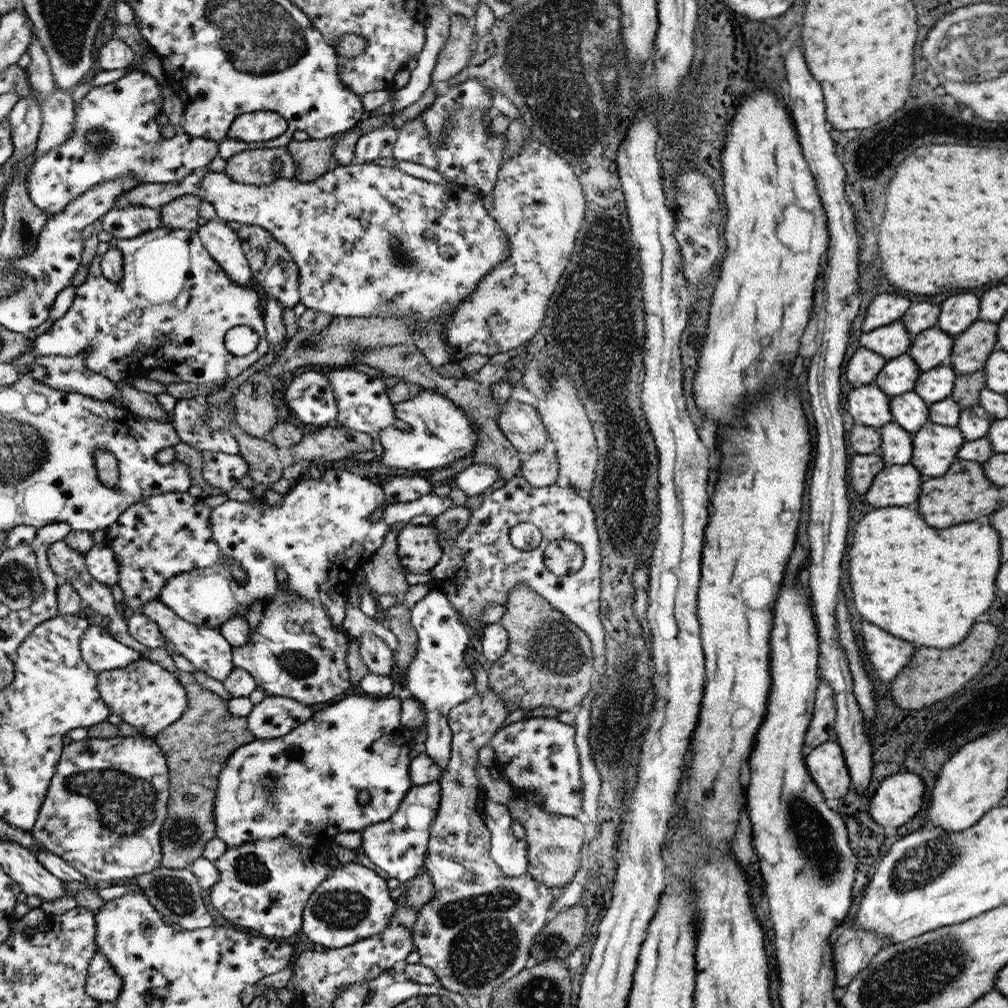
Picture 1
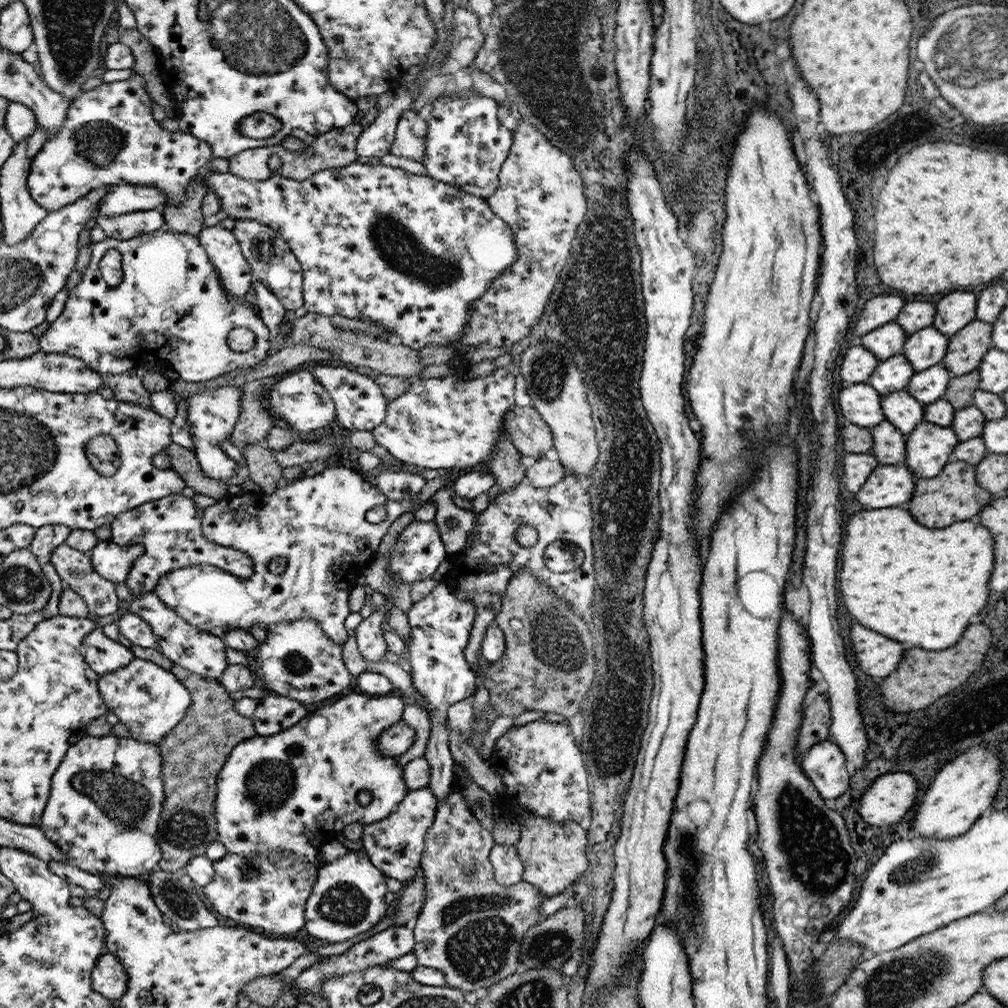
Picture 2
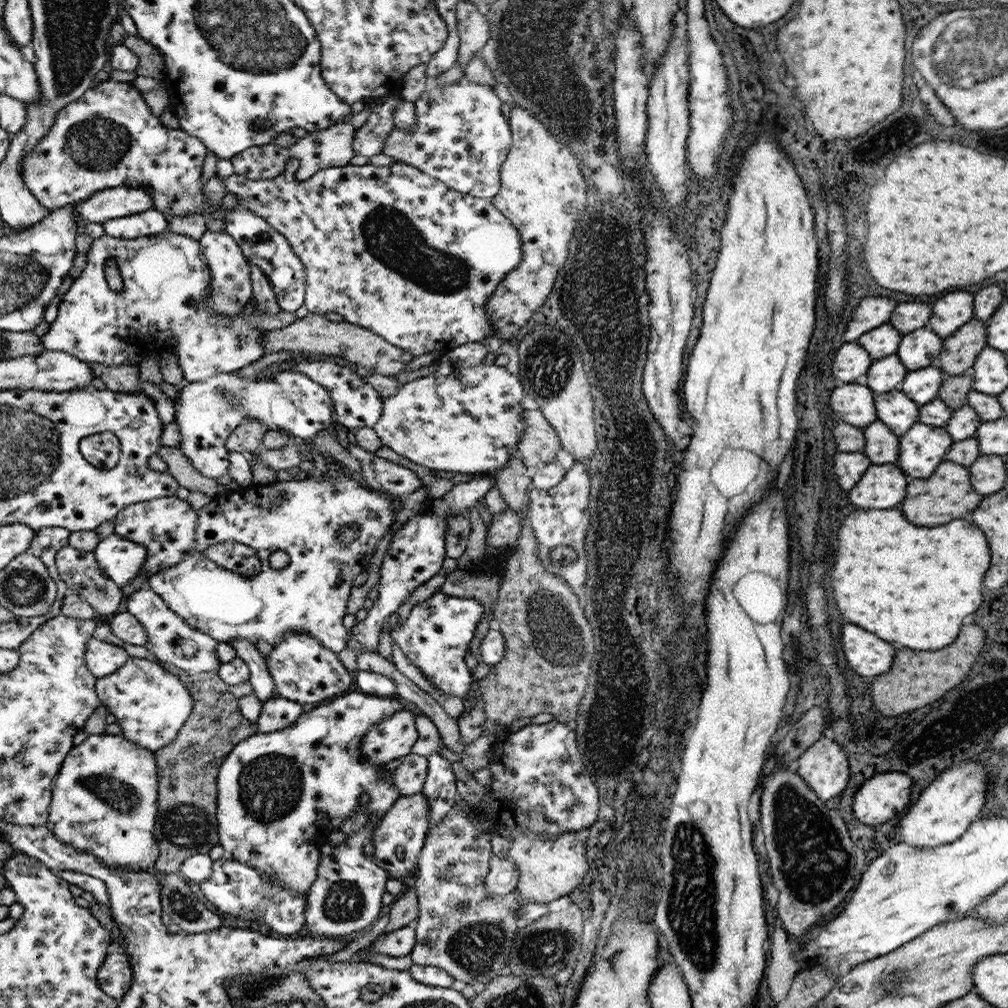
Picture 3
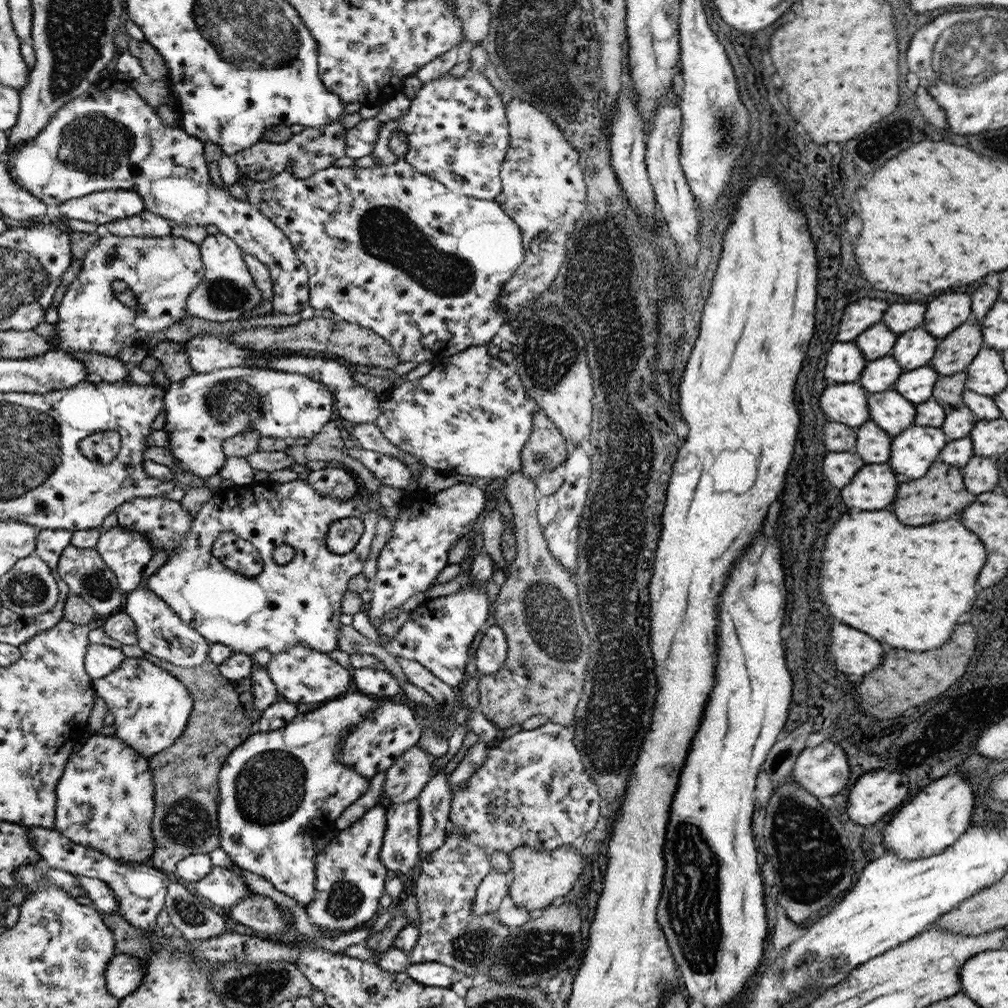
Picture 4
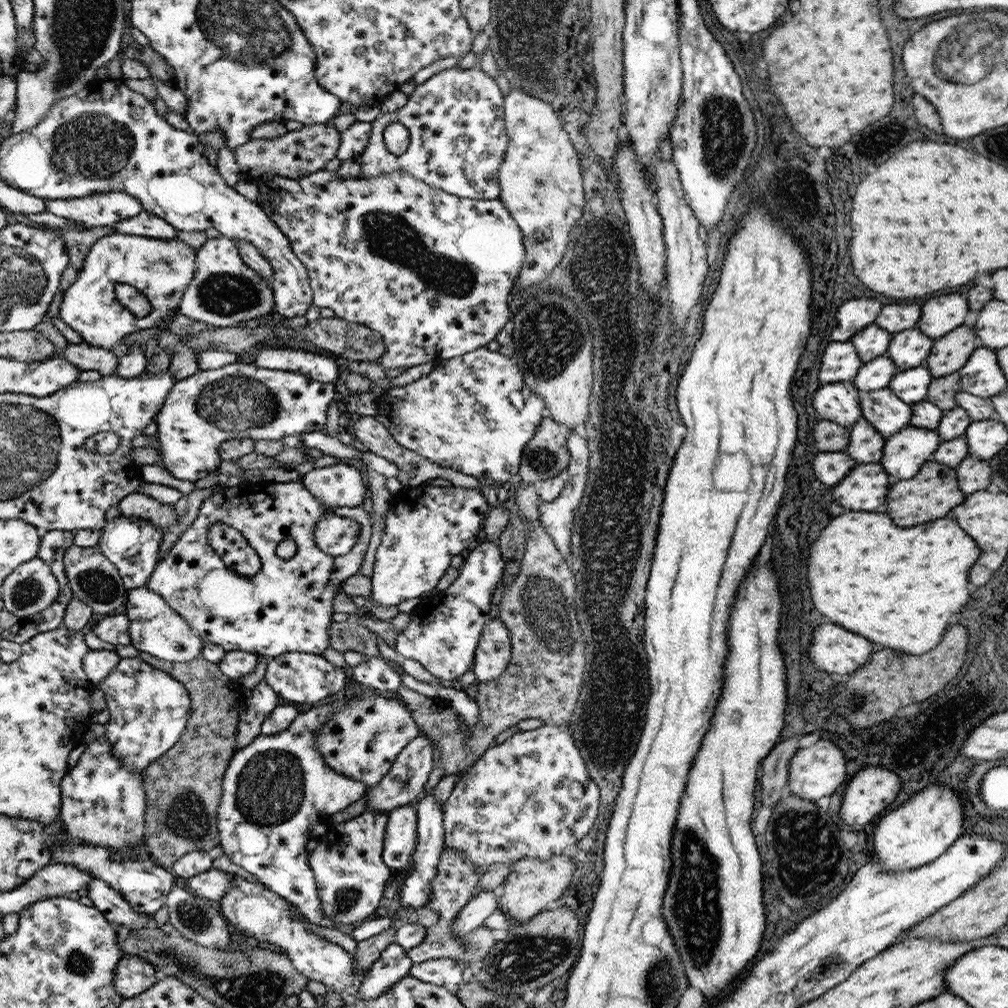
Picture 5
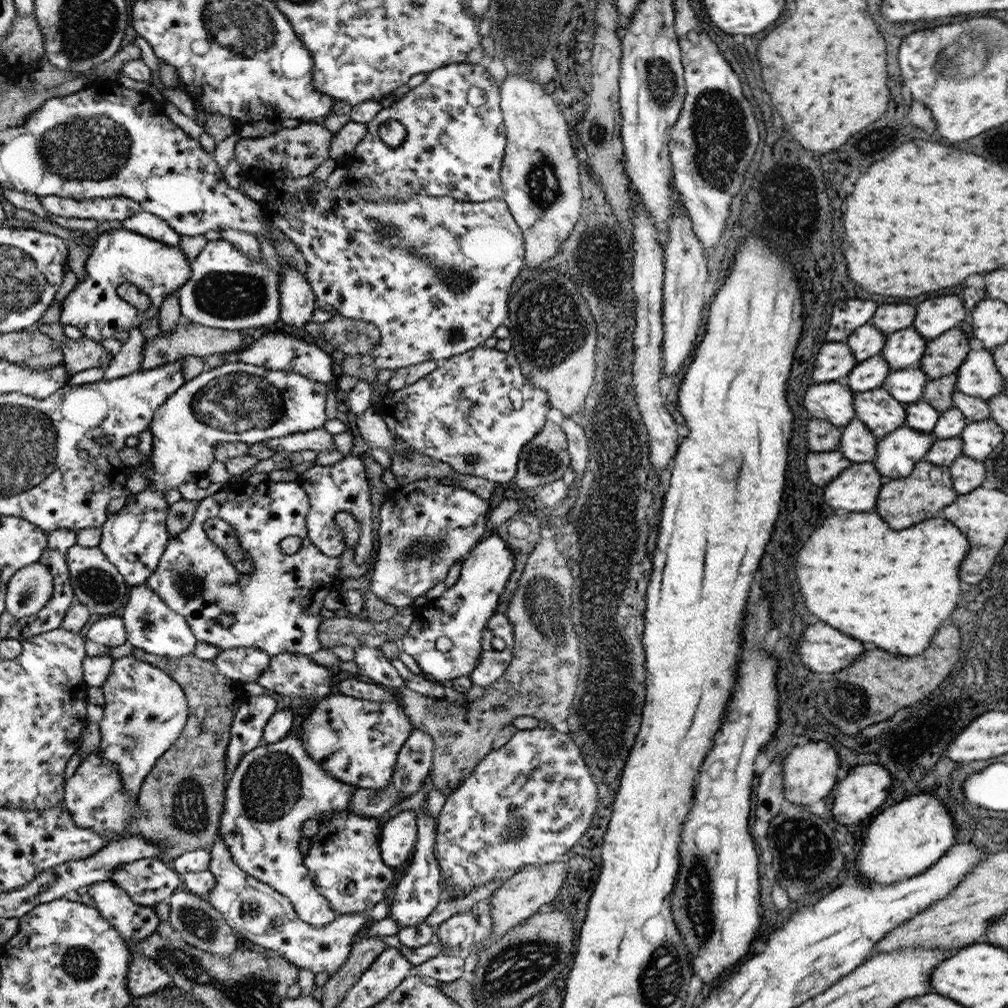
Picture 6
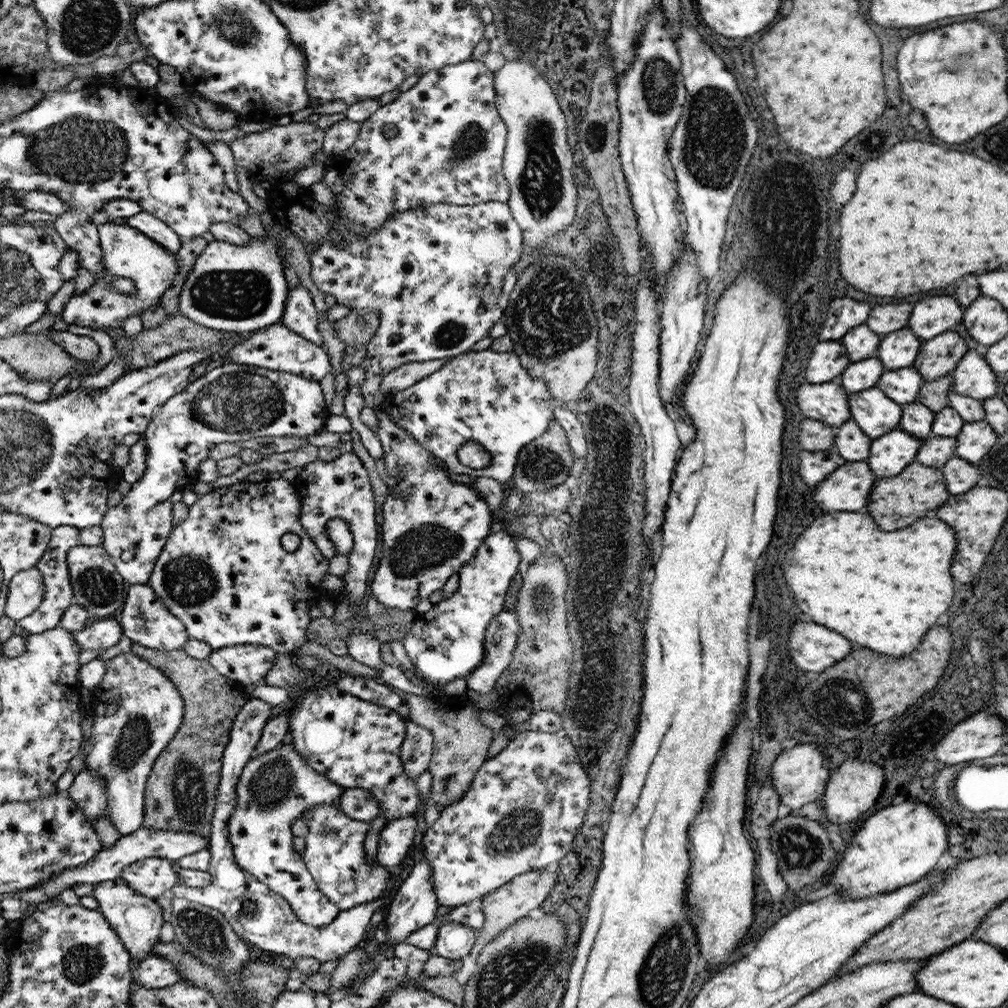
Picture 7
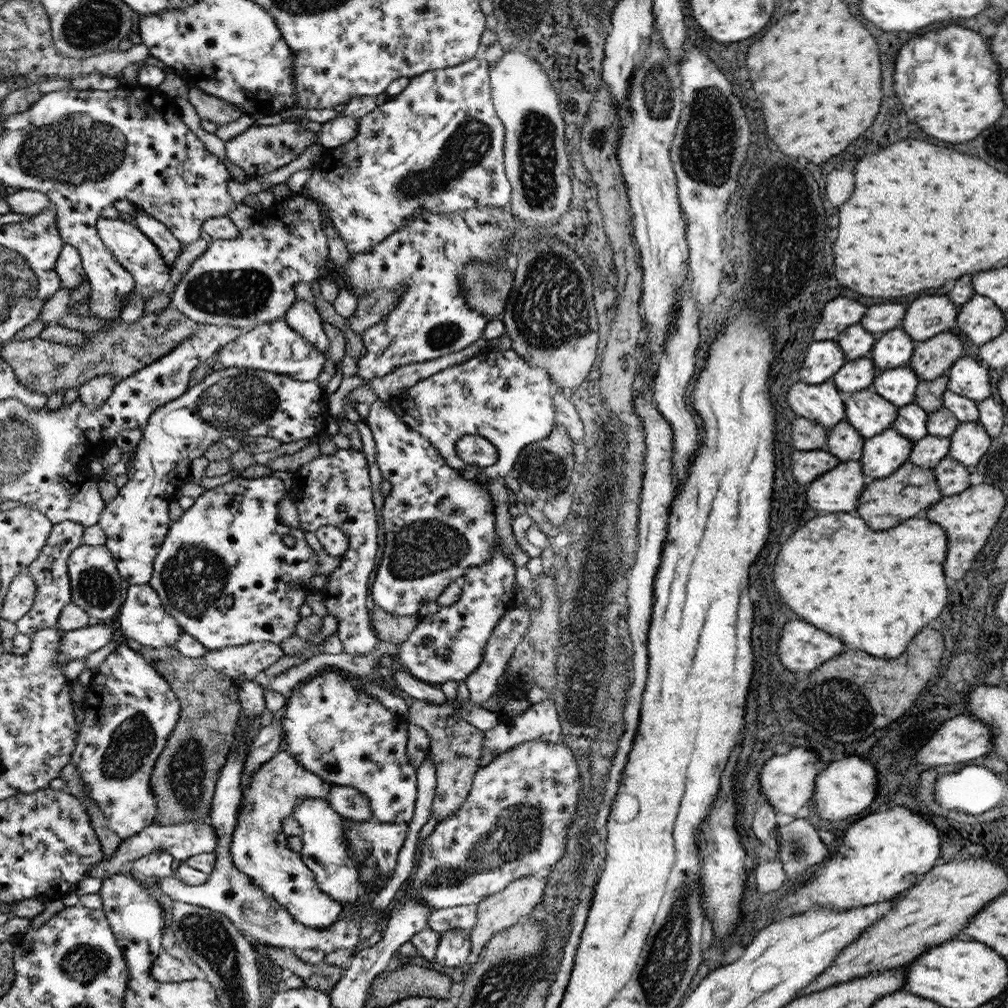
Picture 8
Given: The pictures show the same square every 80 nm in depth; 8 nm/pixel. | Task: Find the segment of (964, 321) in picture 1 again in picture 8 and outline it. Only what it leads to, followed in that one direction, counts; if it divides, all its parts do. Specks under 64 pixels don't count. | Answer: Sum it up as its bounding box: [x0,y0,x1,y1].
[900,296,959,342]

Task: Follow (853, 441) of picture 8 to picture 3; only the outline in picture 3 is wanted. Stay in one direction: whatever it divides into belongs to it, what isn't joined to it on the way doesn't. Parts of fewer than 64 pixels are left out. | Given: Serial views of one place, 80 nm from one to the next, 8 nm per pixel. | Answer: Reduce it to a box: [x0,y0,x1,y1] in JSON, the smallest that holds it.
[862,419,899,464]

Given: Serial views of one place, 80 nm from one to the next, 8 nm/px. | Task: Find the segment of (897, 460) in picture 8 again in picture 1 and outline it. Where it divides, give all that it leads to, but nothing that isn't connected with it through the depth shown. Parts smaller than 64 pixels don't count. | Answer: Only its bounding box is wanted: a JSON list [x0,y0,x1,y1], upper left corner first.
[910,421,966,478]

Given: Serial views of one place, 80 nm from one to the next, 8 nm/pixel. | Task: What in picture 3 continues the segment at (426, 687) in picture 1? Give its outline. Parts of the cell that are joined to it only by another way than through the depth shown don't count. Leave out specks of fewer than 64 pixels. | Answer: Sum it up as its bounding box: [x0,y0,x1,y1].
[390,590,484,827]

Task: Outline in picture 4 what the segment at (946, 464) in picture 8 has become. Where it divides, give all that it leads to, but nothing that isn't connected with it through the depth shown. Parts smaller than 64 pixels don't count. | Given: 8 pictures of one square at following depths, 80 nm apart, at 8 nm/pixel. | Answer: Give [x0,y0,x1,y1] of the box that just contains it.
[961,455,999,496]

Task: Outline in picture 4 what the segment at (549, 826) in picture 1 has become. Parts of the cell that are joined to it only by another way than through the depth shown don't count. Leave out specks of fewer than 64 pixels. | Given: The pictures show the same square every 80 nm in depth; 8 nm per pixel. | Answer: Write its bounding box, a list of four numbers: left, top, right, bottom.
[509,845,584,910]

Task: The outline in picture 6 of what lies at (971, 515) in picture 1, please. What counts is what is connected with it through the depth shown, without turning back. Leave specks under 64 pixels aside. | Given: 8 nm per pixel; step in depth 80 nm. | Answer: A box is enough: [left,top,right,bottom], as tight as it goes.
[878,461,958,530]

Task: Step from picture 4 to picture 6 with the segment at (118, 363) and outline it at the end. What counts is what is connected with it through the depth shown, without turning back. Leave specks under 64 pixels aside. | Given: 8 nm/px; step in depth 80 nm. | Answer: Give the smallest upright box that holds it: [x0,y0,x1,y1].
[59,336,113,378]

